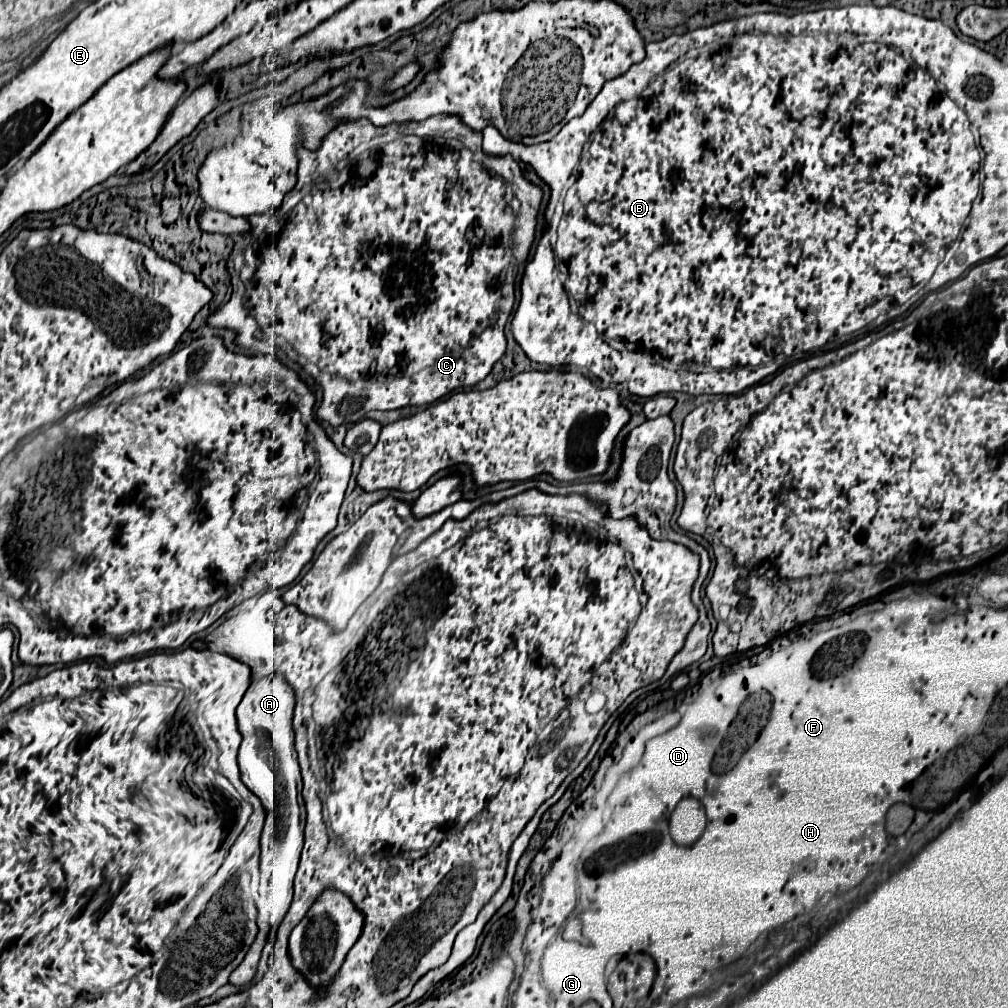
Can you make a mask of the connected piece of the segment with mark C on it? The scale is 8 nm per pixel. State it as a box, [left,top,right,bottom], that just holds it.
[209,115,541,427]

